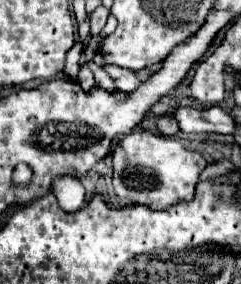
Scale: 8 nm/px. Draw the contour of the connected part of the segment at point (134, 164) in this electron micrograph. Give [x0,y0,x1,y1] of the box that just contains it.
[111,130,207,210]

